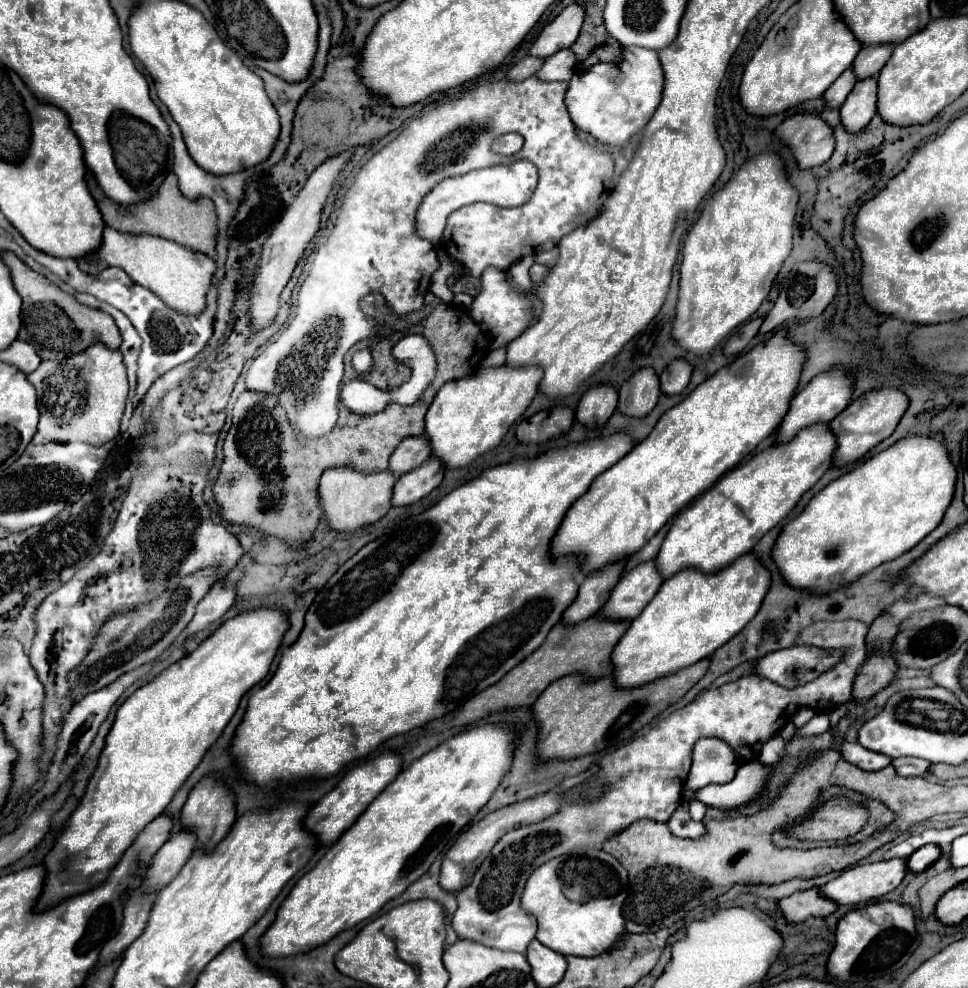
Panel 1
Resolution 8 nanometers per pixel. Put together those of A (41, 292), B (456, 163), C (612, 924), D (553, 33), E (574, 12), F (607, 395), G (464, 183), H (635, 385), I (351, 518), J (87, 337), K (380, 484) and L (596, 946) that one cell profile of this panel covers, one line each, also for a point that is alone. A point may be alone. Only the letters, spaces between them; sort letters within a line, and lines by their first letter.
A J
B
C L
D E
F
G
H
I K

